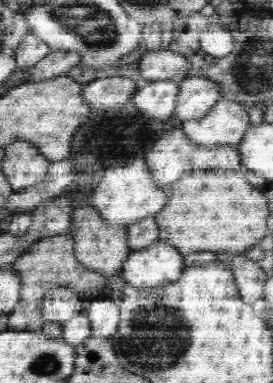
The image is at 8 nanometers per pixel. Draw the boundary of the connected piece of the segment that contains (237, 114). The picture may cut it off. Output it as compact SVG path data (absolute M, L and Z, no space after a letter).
M219 99L204 117L183 120L181 130L199 145L238 145L250 131L249 109L230 99Z

